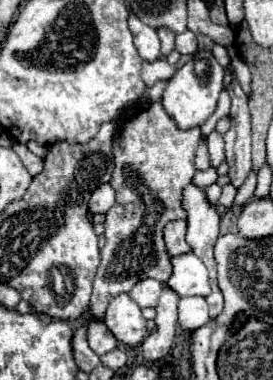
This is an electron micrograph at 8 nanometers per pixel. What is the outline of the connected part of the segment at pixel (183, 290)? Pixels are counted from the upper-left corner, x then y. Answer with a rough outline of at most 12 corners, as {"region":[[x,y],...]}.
{"region":[[194,253],[172,257],[168,285],[180,297],[210,295],[208,269]]}

